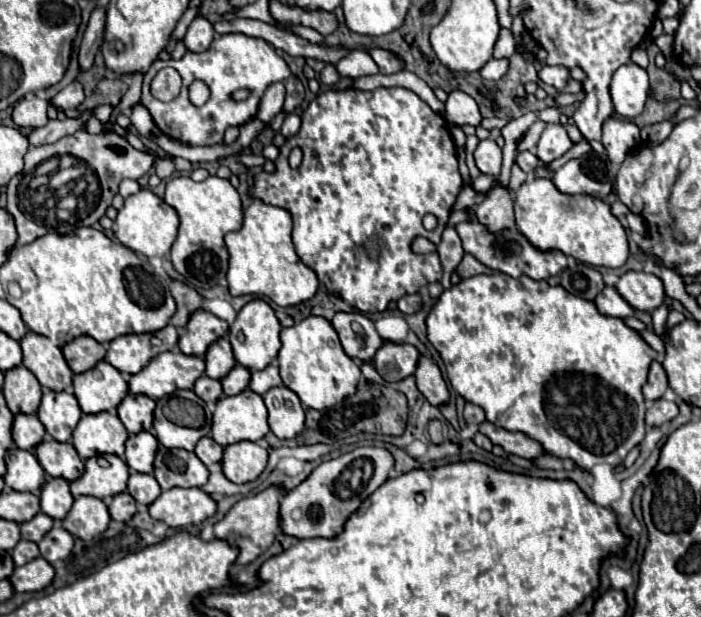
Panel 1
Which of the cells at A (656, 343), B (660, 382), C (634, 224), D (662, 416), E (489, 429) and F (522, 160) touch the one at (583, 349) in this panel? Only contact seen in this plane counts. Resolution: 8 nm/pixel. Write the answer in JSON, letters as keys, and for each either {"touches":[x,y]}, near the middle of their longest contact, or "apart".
{"A":{"touches":[645,341]},"B":{"touches":[646,382]},"C":"apart","D":{"touches":[644,415]},"E":{"touches":[516,431]},"F":"apart"}

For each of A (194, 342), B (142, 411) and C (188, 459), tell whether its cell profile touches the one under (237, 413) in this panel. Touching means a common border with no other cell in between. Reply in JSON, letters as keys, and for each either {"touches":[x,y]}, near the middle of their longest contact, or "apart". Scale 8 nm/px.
{"A":"apart","B":"apart","C":"apart"}

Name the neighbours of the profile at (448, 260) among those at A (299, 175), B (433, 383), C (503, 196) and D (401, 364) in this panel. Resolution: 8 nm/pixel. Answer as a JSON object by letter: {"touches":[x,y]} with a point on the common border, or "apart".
{"A":{"touches":[441,264]},"B":"apart","C":"apart","D":"apart"}

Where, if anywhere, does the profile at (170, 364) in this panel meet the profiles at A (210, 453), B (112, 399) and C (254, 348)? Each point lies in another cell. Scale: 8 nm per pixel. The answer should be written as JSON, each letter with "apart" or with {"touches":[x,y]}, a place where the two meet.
{"A":"apart","B":{"touches":[127,384]},"C":"apart"}

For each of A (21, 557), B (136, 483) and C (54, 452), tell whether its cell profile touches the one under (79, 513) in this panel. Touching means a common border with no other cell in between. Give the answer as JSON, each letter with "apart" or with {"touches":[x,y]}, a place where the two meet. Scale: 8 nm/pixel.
{"A":"apart","B":"apart","C":"apart"}

